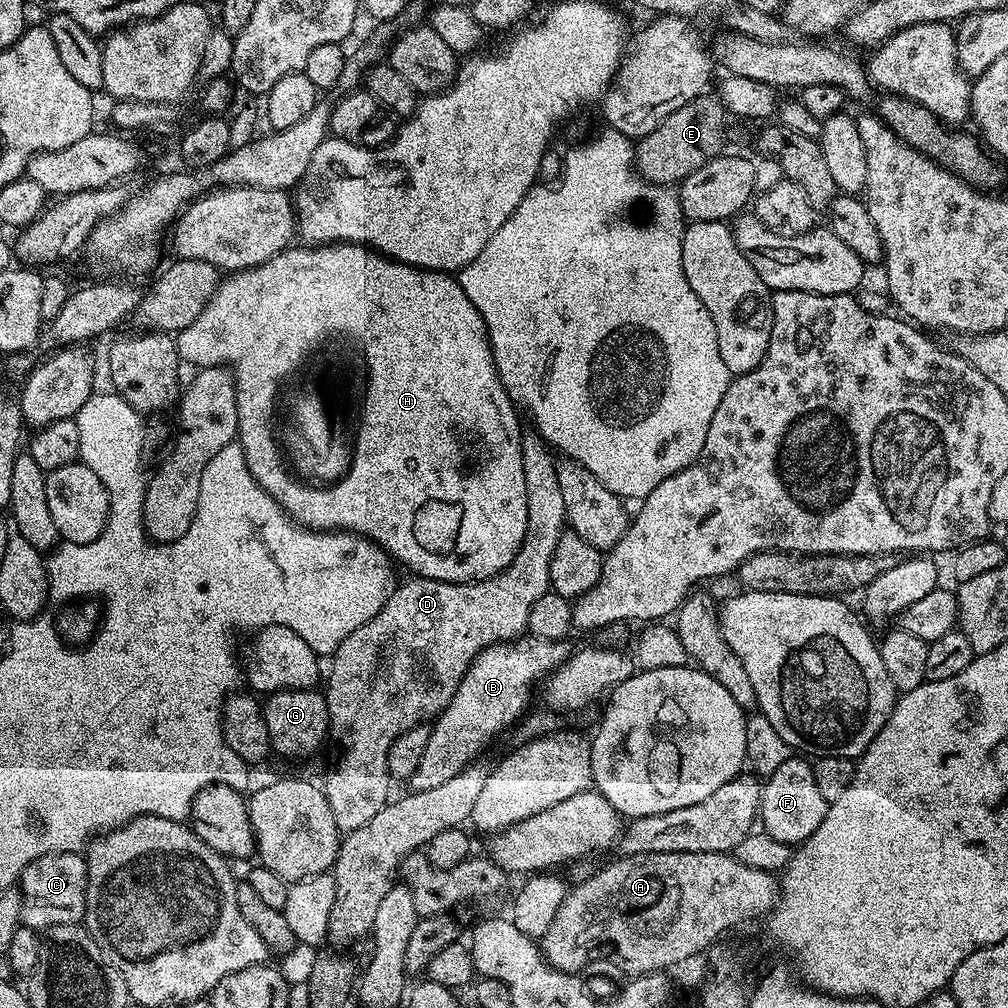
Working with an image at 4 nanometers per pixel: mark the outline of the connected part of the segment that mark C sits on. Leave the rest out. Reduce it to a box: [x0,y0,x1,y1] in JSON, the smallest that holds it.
[18,852,88,930]

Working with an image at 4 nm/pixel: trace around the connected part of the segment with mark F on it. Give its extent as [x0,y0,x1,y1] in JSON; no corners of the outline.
[758,754,829,846]

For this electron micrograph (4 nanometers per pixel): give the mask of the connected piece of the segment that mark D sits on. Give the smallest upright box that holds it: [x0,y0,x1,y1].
[322,430,566,834]

